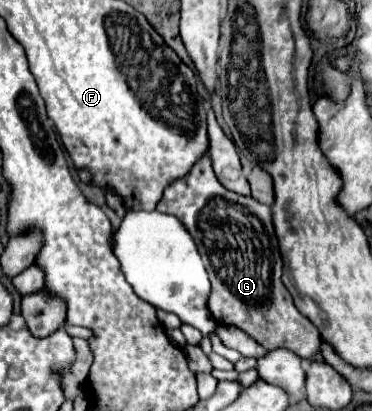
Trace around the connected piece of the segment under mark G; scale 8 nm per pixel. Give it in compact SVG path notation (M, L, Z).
M206 157L194 165L190 175L174 181L164 191L156 209L182 219L182 225L194 235L192 239L198 245L198 253L212 283L210 313L220 325L242 329L268 351L284 347L300 359L314 359L320 355L322 339L318 329L300 315L292 295L282 283L284 263L268 205L226 191L212 171L210 157Z

